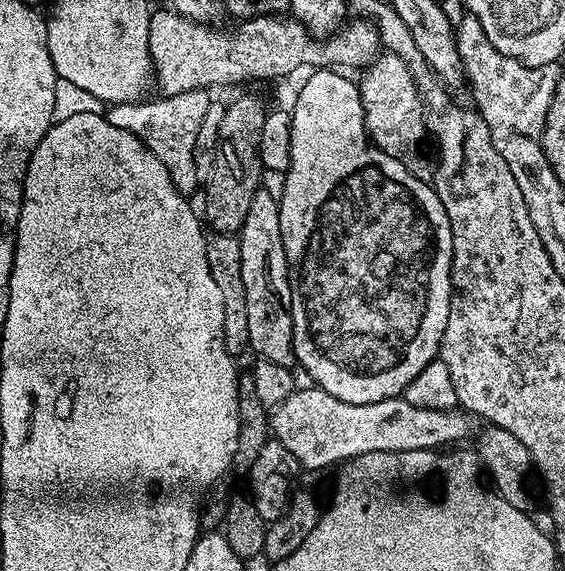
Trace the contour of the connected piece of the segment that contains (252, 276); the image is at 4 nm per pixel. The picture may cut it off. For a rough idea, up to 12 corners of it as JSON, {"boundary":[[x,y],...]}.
{"boundary":[[259,189],[237,235],[260,358],[293,358],[279,199]]}

